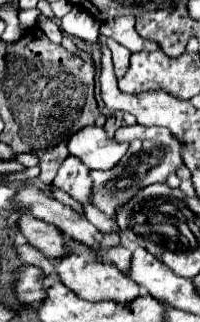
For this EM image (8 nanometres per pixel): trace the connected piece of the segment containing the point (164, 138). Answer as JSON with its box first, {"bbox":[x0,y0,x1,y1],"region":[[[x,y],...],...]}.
{"bbox":[91,125,183,217],"region":[[[123,125],[115,133],[117,141],[129,141],[129,153],[117,163],[111,171],[91,171],[93,177],[93,203],[107,215],[113,217],[117,205],[123,205],[137,193],[139,189],[151,183],[165,183],[171,171],[177,171],[183,165],[181,145],[165,127],[145,127],[145,125]]]}

